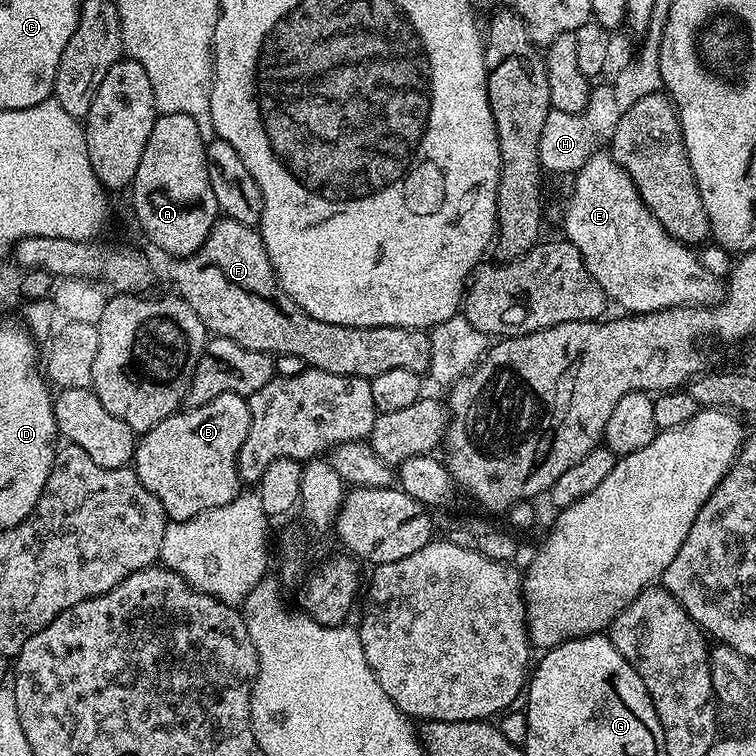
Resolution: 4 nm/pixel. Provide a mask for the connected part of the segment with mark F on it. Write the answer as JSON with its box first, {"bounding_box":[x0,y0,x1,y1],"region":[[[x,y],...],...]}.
{"bounding_box":[172,218,431,378],"region":[[[227,218],[217,219],[215,226],[210,230],[210,234],[206,238],[206,242],[202,242],[202,246],[193,256],[186,256],[175,261],[176,264],[172,268],[172,280],[176,283],[175,291],[181,298],[192,307],[194,314],[198,314],[198,318],[202,318],[202,322],[207,326],[209,333],[217,336],[225,336],[234,342],[238,342],[238,346],[242,346],[251,352],[267,352],[273,357],[282,354],[294,354],[297,358],[302,358],[305,365],[317,368],[323,372],[330,374],[342,374],[343,376],[362,376],[371,378],[378,374],[383,374],[385,370],[414,370],[415,372],[424,374],[429,371],[431,366],[431,338],[429,333],[422,328],[403,328],[402,326],[378,326],[377,328],[355,328],[354,326],[342,326],[341,324],[331,324],[330,322],[322,322],[318,318],[314,318],[310,314],[306,314],[306,310],[302,310],[290,297],[282,290],[282,286],[276,281],[276,272],[272,269],[272,263],[268,261],[266,254],[266,246],[262,242],[259,231],[250,226],[242,226],[242,222],[234,222]]]}

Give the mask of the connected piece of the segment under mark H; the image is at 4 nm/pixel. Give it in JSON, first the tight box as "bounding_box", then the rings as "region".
{"bounding_box":[539,85,622,174],"region":[[[597,85],[588,107],[583,113],[549,109],[543,124],[542,137],[539,138],[539,162],[541,168],[552,174],[574,174],[591,158],[593,153],[607,145],[622,114],[615,101],[611,85]]]}

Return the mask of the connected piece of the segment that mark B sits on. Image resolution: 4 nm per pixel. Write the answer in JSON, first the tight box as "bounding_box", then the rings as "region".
{"bounding_box":[136,392,249,521],"region":[[[227,392],[197,408],[185,407],[139,437],[136,477],[162,502],[169,521],[189,520],[214,506],[226,506],[242,491],[236,458],[249,430],[248,402],[238,394]]]}

